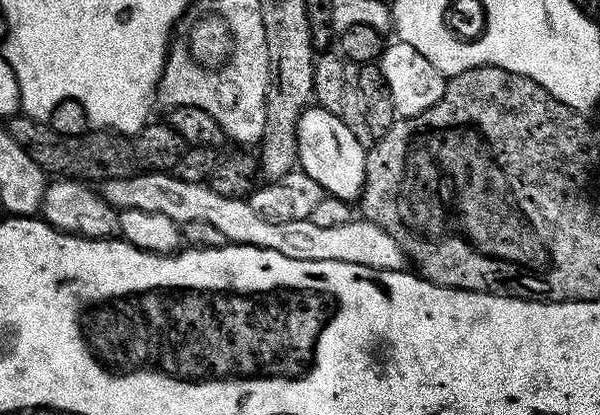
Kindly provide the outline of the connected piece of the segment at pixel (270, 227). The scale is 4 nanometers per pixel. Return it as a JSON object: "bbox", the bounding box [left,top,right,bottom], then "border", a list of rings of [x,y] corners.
{"bbox":[101,171,409,272],"border":[[[140,171],[125,178],[104,180],[101,195],[116,210],[145,210],[153,214],[165,214],[177,225],[189,222],[209,222],[221,230],[232,244],[255,246],[261,250],[277,250],[285,258],[301,262],[353,262],[357,266],[369,266],[373,270],[402,272],[408,267],[409,257],[392,236],[381,226],[362,218],[353,218],[341,226],[316,226],[311,219],[289,222],[265,222],[254,212],[246,199],[227,198],[217,194],[210,183],[185,182],[171,172]]]}

